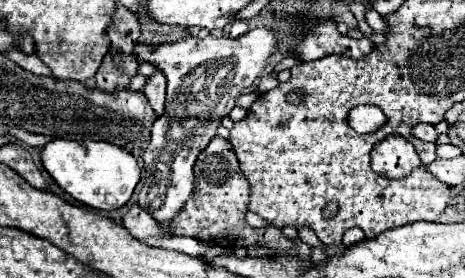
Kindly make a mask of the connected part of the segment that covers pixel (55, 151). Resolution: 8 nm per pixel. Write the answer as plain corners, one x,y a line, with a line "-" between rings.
52,139
42,151
40,159
50,177
78,203
88,205
100,211
120,209
134,193
134,187
140,181
138,161
124,151
106,141
68,141
68,139

